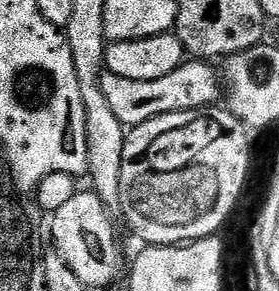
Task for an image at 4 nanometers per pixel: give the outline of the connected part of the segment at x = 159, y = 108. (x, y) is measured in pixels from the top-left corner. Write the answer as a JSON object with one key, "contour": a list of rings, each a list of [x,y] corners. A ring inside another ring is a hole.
{"contour":[[[187,61],[169,77],[161,77],[157,81],[129,81],[129,77],[117,77],[107,73],[102,76],[101,90],[113,111],[117,113],[117,119],[123,123],[124,128],[130,129],[141,126],[145,121],[153,121],[165,113],[202,111],[204,107],[218,104],[221,99],[221,75],[220,72],[218,75],[211,67],[214,66],[207,61]]]}

